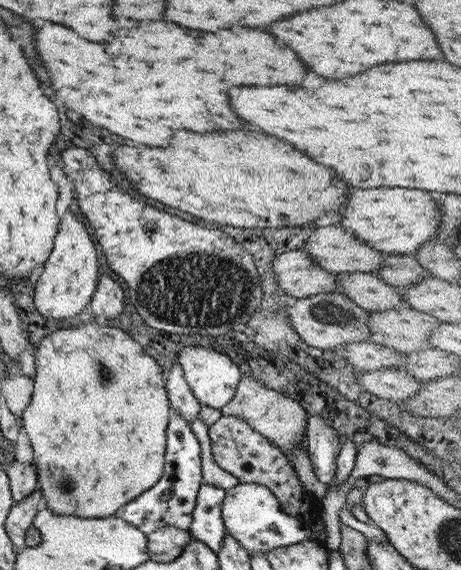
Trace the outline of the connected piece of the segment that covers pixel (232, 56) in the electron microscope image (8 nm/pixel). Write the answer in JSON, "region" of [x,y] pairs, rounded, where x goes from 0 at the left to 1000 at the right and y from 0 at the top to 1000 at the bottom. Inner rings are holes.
{"region":[[[260,32],[256,35],[260,49],[265,46],[282,46],[282,60],[273,63],[247,63],[239,74],[226,74],[226,77],[208,77],[208,74],[187,74],[182,67],[174,67],[165,56],[148,56],[148,49],[130,49],[126,42],[95,42],[91,49],[82,49],[78,63],[74,63],[74,84],[113,140],[113,158],[117,165],[143,182],[143,189],[169,196],[182,211],[191,211],[195,218],[208,218],[217,225],[230,225],[234,232],[243,235],[256,235],[265,242],[278,242],[278,246],[291,246],[291,249],[304,249],[304,253],[321,253],[321,256],[356,256],[364,246],[369,246],[369,228],[416,228],[416,232],[430,232],[430,235],[443,235],[443,232],[469,232],[469,228],[521,228],[529,211],[516,207],[503,189],[499,189],[499,165],[495,158],[499,154],[579,154],[579,151],[651,151],[659,130],[664,130],[664,116],[655,116],[655,109],[642,102],[642,95],[607,77],[607,70],[594,70],[590,60],[577,60],[577,56],[560,56],[560,53],[542,53],[542,49],[503,49],[503,53],[477,53],[469,60],[460,56],[430,56],[430,53],[408,53],[408,49],[390,49],[382,42],[364,42],[364,39],[330,39],[330,35],[273,35],[273,32]],[[191,105],[191,158],[187,158],[187,133],[178,130],[178,116],[182,109]]]}

